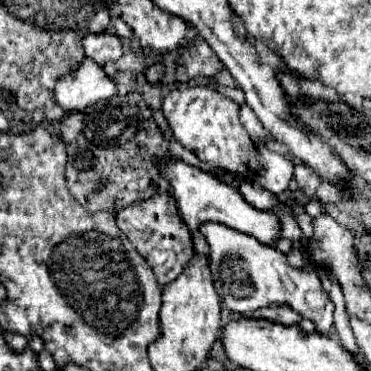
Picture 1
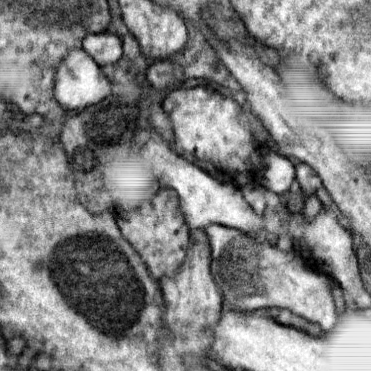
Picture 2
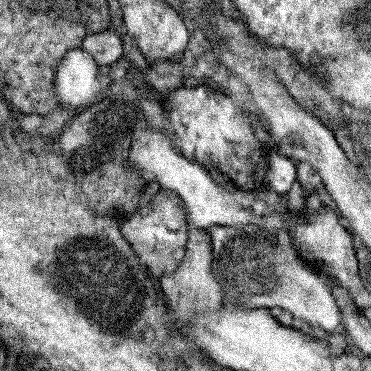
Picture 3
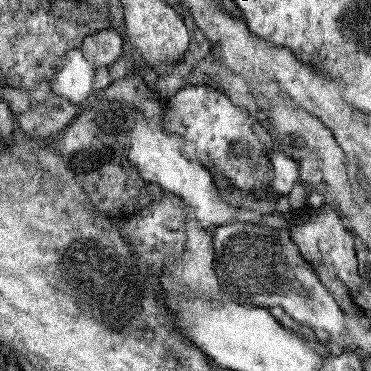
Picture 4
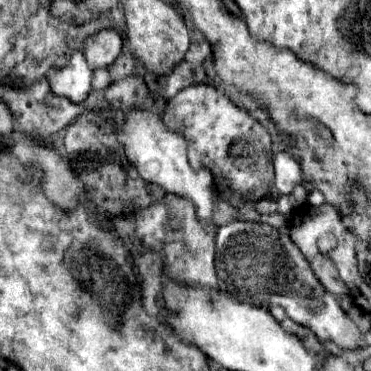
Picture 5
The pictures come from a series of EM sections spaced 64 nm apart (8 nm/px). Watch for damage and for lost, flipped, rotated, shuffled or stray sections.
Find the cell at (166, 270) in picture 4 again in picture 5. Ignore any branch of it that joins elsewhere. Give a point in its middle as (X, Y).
(191, 244)

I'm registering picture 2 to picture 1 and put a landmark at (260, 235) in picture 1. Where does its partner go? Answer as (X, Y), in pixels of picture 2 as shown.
(260, 235)

